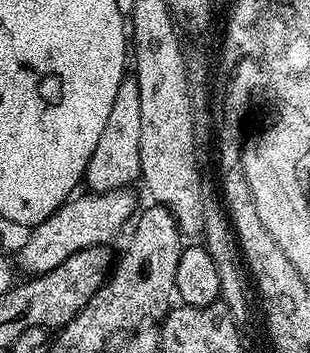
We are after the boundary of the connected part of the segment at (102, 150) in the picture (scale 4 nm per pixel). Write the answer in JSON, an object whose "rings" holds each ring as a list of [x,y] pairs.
{"rings":[[[126,76],[118,84],[118,93],[110,108],[106,128],[98,136],[98,144],[90,156],[90,164],[84,173],[84,182],[89,191],[104,194],[108,190],[123,190],[131,187],[132,181],[140,178],[140,153],[138,144],[142,140],[142,100],[138,96],[135,77]]]}

